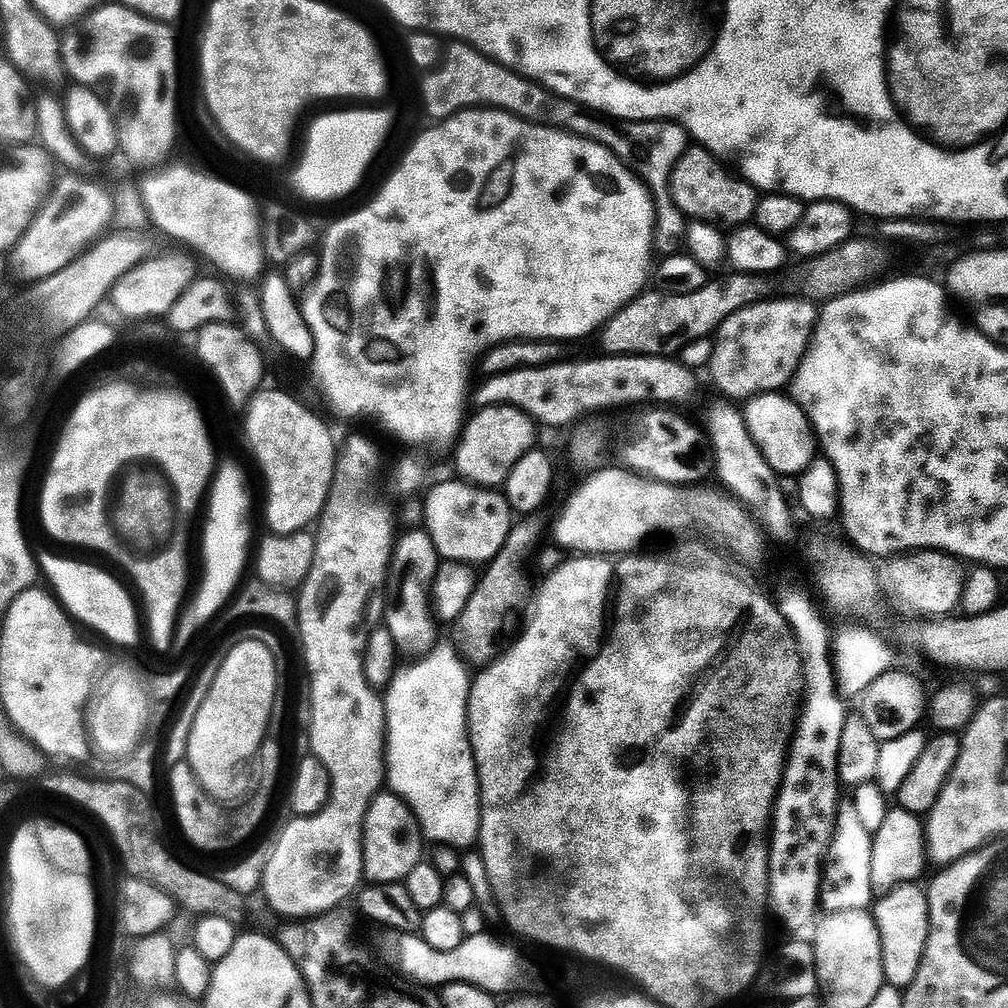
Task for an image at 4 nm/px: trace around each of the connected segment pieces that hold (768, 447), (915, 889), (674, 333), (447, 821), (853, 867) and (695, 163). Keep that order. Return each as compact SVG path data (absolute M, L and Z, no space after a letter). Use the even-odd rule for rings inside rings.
M779 391L751 396L743 401L742 411L746 430L750 438L754 438L754 446L758 446L762 458L766 458L768 465L776 471L777 477L799 478L812 465L812 461L817 459L818 445L812 424L789 395Z
M919 883L898 886L883 893L875 901L874 915L882 942L882 970L885 985L889 988L906 989L918 975L918 966L922 966L922 954L926 950L926 938L930 934L930 906L927 891Z
M724 278L709 279L708 284L702 286L702 290L694 290L694 294L674 296L659 290L648 290L605 322L598 333L599 351L609 356L675 357L688 343L715 337L722 322L735 312L732 308L732 284Z
M437 642L423 656L413 659L413 664L397 667L396 676L388 684L383 693L384 717L386 718L386 730L384 731L384 763L386 765L387 787L398 798L402 798L410 806L414 818L420 823L420 828L424 832L425 841L436 844L445 844L448 848L468 848L477 843L480 838L480 783L478 782L478 770L474 762L472 753L472 743L468 737L468 699L472 689L473 675L466 667L466 661L460 654L459 647L455 643L443 644Z
M841 803L836 811L836 824L828 854L824 857L824 873L820 883L820 906L825 913L846 910L866 912L873 907L874 893L870 882L870 861L874 859L872 838L873 833L862 826L852 803Z
M689 146L678 158L670 174L668 189L676 209L689 221L698 224L735 230L751 225L756 215L757 189L699 146Z

